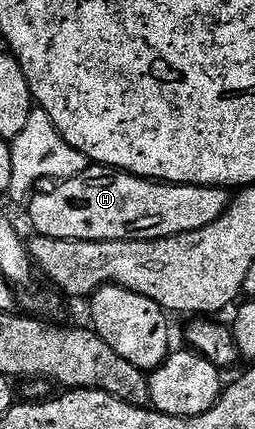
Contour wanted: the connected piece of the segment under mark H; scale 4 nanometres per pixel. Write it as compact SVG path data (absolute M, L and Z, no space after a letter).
M98 165L88 166L80 175L56 182L52 187L52 191L40 190L30 196L33 231L35 235L69 241L164 239L193 233L213 225L233 202L226 187L160 183Z

